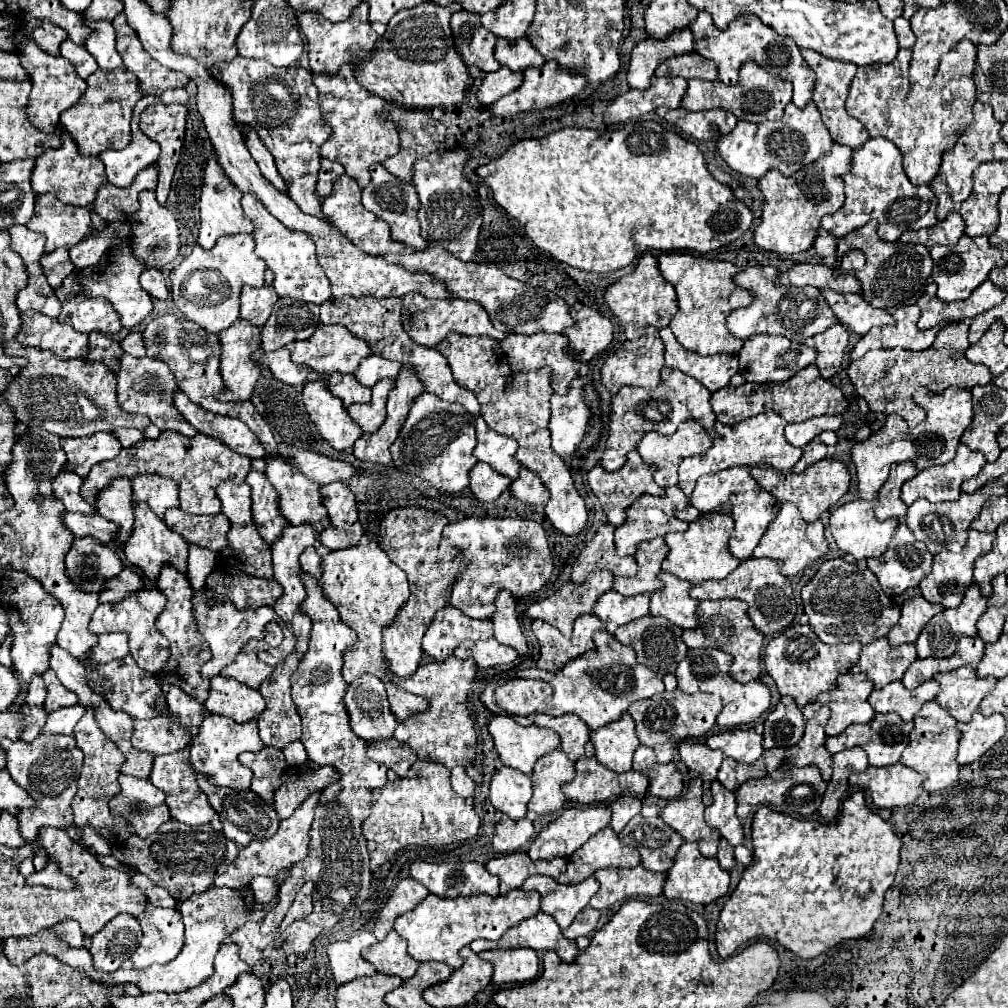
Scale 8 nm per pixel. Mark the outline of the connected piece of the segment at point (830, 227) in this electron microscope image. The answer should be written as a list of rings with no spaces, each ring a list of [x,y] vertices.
[[[877,137],[853,149],[851,171],[843,177],[845,181],[845,203],[837,213],[825,215],[821,227],[835,237],[843,237],[849,231],[863,227],[875,219],[879,223],[877,233],[883,241],[897,241],[903,231],[919,231],[937,223],[935,219],[935,195],[927,185],[913,185],[901,165],[901,151],[889,139]]]

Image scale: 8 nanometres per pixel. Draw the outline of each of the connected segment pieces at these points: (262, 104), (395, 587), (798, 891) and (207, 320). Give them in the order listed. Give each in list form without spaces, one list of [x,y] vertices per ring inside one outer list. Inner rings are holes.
[[[237,55],[231,61],[213,65],[211,75],[229,87],[235,121],[251,125],[261,143],[275,157],[277,171],[287,183],[289,199],[297,203],[303,213],[323,217],[321,201],[313,193],[321,167],[319,147],[329,139],[331,127],[321,117],[317,87],[311,83],[311,71],[299,65],[279,69],[267,61],[243,59]]]
[[[365,541],[351,549],[327,553],[321,559],[321,571],[323,571],[323,575],[321,575],[323,595],[337,607],[343,623],[347,623],[357,633],[355,649],[347,651],[347,655],[343,655],[343,679],[347,683],[351,683],[359,675],[371,673],[371,675],[379,677],[381,681],[385,681],[391,711],[395,713],[397,721],[405,719],[407,715],[425,711],[427,701],[423,697],[417,697],[403,689],[397,689],[395,685],[387,683],[387,679],[383,679],[387,665],[381,657],[381,627],[395,619],[399,607],[409,597],[409,583],[407,583],[405,573],[387,557],[387,553],[377,545],[377,541]]]
[[[863,791],[849,795],[835,823],[821,823],[812,819],[796,819],[777,813],[769,807],[761,807],[751,825],[753,837],[753,863],[745,869],[737,889],[729,895],[715,931],[715,947],[719,957],[733,955],[747,941],[777,941],[785,949],[803,959],[817,957],[835,947],[843,939],[865,937],[877,917],[881,915],[883,895],[891,887],[901,843],[891,825],[875,815],[867,803]]]
[[[223,235],[211,251],[195,245],[193,253],[171,271],[171,297],[177,309],[203,329],[219,333],[239,317],[239,293],[243,285],[265,285],[267,265],[253,253],[251,235]]]

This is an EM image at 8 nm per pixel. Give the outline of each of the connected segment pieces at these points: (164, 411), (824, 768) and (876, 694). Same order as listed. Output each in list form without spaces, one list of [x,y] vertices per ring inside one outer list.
[[[129,359],[129,363],[121,363],[121,369],[117,373],[117,403],[125,413],[143,413],[151,419],[155,427],[161,431],[177,431],[185,437],[195,437],[197,429],[191,427],[175,409],[173,399],[179,391],[175,383],[175,375],[171,375],[171,369],[159,361],[159,359]]]
[[[821,707],[811,721],[805,723],[803,739],[789,749],[791,761],[797,767],[803,765],[817,765],[821,771],[821,777],[829,781],[831,777],[831,753],[825,749],[825,723],[829,719],[827,707]]]
[[[935,679],[925,681],[919,689],[905,689],[901,681],[891,683],[879,691],[873,691],[869,695],[869,703],[875,709],[875,713],[897,713],[903,721],[911,721],[913,715],[923,707],[925,701],[935,699],[939,693],[939,683]]]

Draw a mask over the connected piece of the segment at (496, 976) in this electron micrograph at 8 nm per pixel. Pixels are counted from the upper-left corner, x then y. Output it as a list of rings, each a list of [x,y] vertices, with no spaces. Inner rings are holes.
[[[493,949],[493,951],[481,951],[481,959],[493,963],[493,983],[527,983],[533,981],[539,973],[539,957],[531,949]]]

